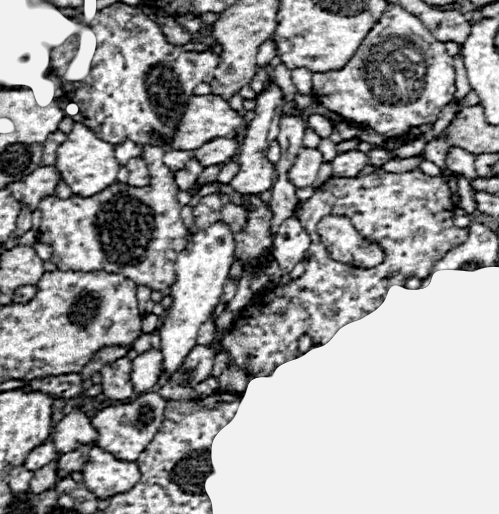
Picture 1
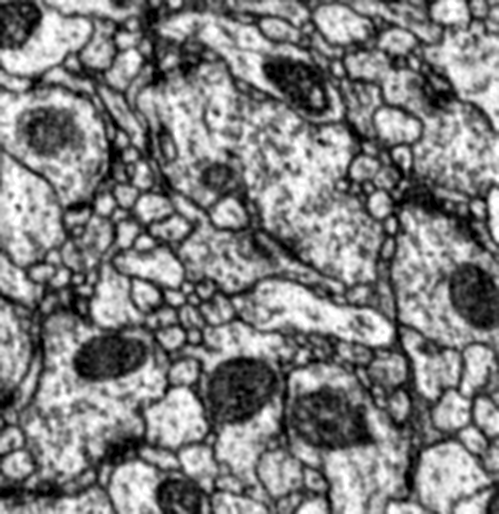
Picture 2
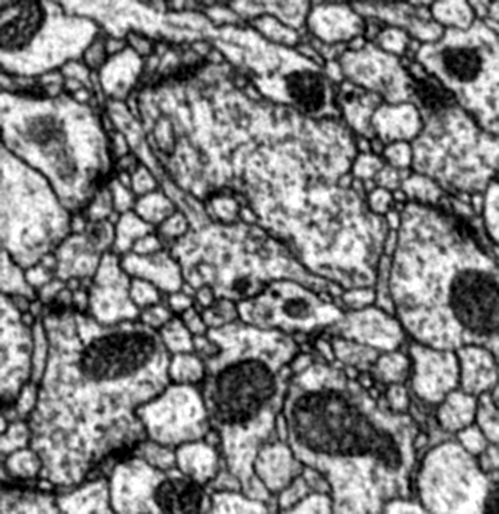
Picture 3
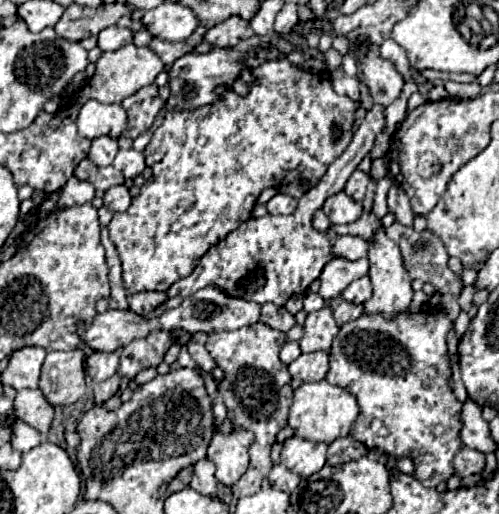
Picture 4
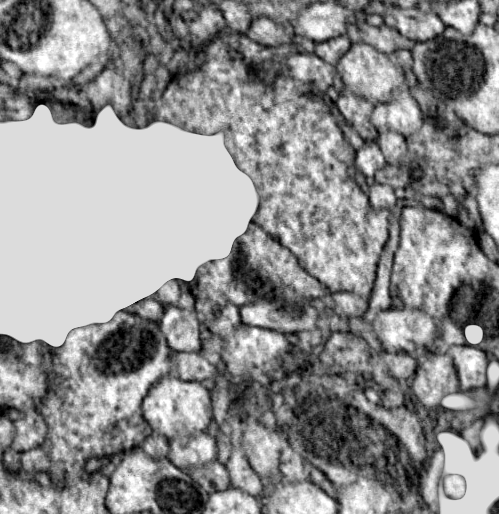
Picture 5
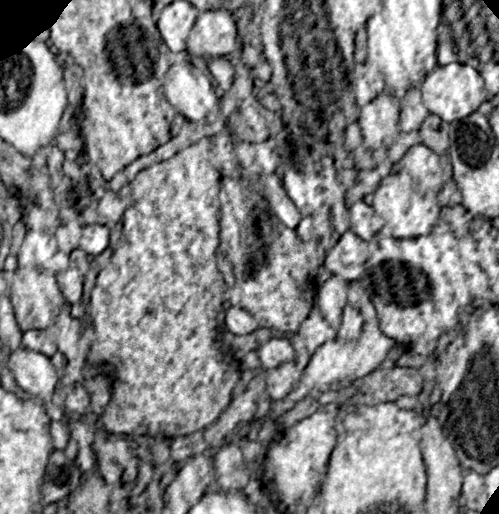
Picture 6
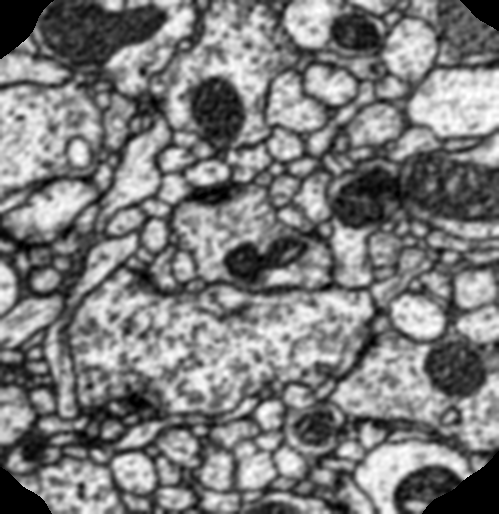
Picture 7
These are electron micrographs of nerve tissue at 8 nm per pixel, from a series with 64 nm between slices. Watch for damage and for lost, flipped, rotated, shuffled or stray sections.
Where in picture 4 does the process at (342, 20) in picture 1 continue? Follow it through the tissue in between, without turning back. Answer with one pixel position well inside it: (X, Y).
(496, 200)

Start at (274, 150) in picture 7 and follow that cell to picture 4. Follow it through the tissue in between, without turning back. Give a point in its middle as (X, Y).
(313, 367)

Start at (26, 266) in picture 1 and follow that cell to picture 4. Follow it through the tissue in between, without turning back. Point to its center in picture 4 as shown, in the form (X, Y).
(229, 452)

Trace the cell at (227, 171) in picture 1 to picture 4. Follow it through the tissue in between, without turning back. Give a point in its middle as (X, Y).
(312, 302)

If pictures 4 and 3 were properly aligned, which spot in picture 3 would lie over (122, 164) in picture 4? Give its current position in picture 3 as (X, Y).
(376, 164)

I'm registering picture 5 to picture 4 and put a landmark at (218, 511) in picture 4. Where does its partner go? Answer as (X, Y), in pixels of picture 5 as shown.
(280, 511)

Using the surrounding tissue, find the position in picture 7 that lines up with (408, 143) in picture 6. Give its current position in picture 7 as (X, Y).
(359, 96)

